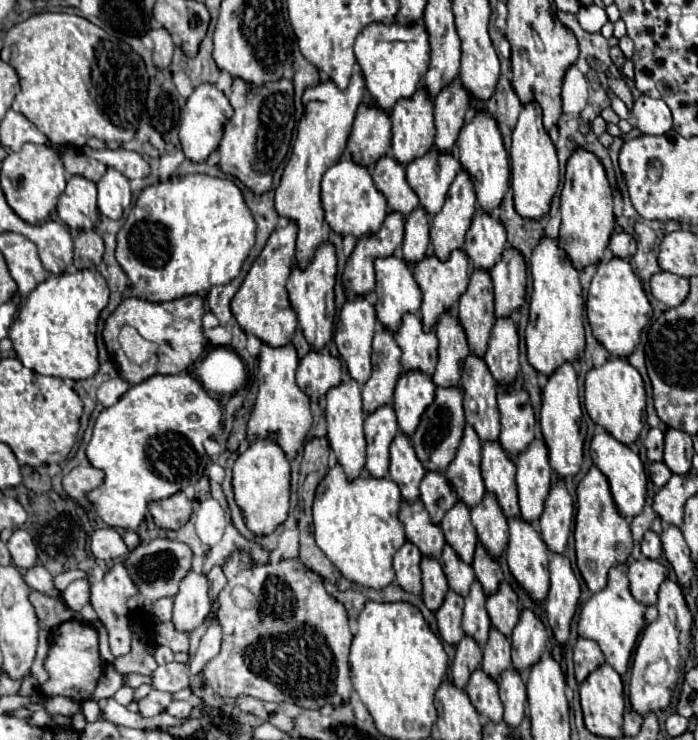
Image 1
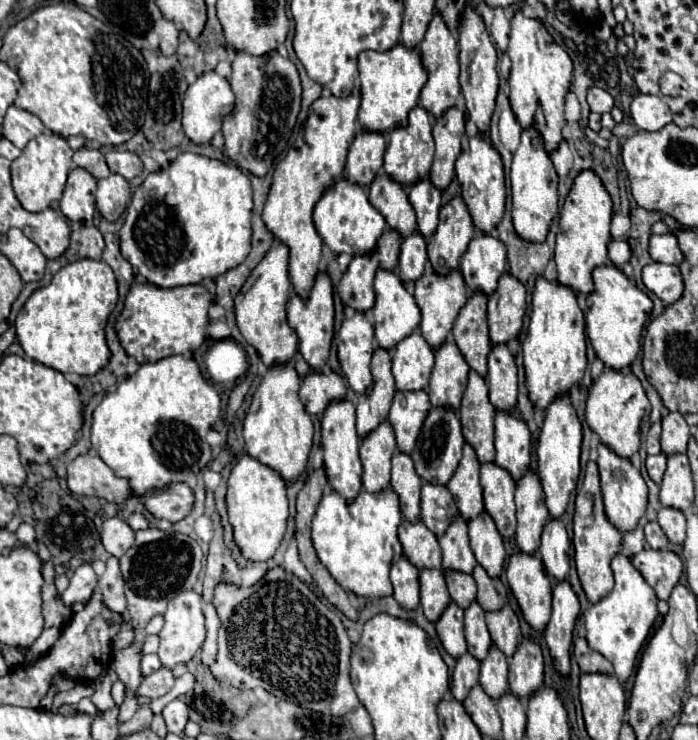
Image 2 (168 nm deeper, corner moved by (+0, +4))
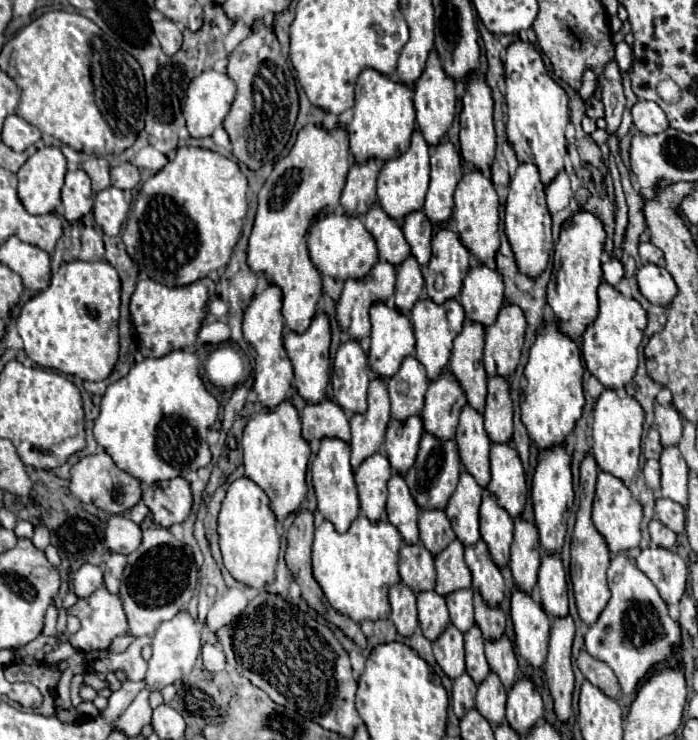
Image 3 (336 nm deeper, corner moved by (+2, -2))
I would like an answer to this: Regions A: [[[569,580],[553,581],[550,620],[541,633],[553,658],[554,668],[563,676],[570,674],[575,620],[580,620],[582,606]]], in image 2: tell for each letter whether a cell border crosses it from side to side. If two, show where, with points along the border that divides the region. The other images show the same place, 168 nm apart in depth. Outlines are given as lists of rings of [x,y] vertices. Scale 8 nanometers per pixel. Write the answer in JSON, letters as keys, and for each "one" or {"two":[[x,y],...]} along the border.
{"A":"one"}

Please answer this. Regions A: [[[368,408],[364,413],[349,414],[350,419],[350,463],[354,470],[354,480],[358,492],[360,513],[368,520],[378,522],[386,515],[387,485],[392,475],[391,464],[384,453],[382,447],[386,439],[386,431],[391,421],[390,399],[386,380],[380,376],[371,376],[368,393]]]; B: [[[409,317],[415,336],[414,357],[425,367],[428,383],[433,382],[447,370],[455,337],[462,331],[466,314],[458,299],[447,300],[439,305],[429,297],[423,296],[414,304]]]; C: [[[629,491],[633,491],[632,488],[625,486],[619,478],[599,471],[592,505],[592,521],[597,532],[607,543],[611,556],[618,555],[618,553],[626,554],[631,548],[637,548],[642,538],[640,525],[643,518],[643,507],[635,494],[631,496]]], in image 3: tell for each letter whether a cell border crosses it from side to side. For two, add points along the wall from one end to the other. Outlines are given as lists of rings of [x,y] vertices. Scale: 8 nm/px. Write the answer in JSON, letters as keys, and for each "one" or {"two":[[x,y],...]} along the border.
{"A":{"two":[[380,452],[369,455],[358,466],[356,471]]},"B":"one","C":"one"}

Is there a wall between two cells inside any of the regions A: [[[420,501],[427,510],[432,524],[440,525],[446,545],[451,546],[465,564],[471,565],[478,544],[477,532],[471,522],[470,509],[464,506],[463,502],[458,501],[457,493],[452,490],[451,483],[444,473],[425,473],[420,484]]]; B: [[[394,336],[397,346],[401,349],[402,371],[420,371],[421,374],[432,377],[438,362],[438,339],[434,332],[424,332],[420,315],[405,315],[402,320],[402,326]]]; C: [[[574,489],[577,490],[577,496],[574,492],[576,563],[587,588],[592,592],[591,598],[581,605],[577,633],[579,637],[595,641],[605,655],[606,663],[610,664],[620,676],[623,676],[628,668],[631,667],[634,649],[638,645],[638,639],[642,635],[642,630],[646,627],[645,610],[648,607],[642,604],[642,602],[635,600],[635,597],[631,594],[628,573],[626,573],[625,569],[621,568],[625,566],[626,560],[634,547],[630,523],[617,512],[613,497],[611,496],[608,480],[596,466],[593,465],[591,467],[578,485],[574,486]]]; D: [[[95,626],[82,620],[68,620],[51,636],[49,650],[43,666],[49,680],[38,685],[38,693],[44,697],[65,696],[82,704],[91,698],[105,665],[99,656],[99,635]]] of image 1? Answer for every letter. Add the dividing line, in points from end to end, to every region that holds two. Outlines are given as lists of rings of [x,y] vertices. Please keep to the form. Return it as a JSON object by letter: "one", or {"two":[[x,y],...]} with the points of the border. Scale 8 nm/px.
{"A":{"two":[[457,500],[441,518],[440,525]]},"B":"one","C":{"two":[[621,566],[613,566],[607,573],[607,581],[604,588],[592,594]]},"D":"one"}

